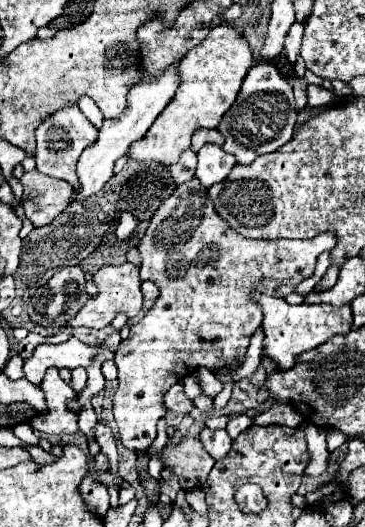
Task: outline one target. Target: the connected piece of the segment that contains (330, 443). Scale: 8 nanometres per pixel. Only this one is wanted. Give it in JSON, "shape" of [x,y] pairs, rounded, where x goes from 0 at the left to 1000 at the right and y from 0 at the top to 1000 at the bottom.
{"shape":[[[901,814],[901,818],[896,818],[896,852],[901,852],[901,856],[918,856],[918,852],[934,848],[945,837],[951,837],[951,829],[945,829],[940,822],[929,822],[929,818],[918,818],[918,814]]]}

